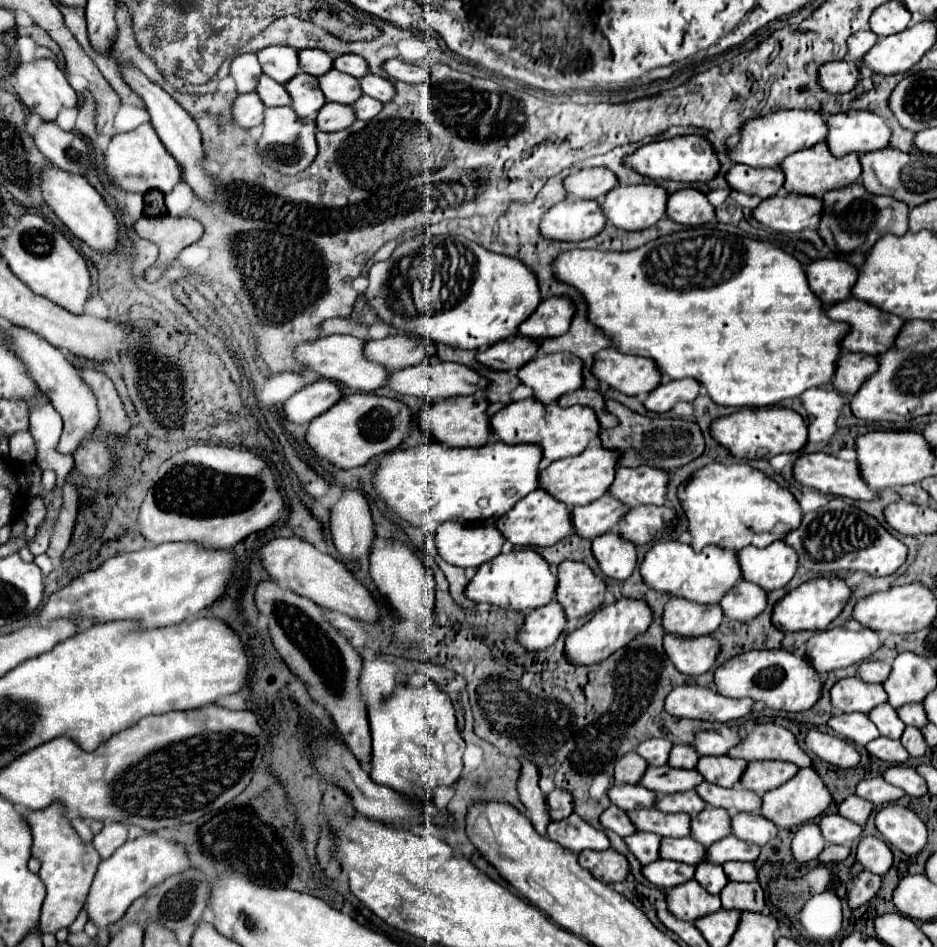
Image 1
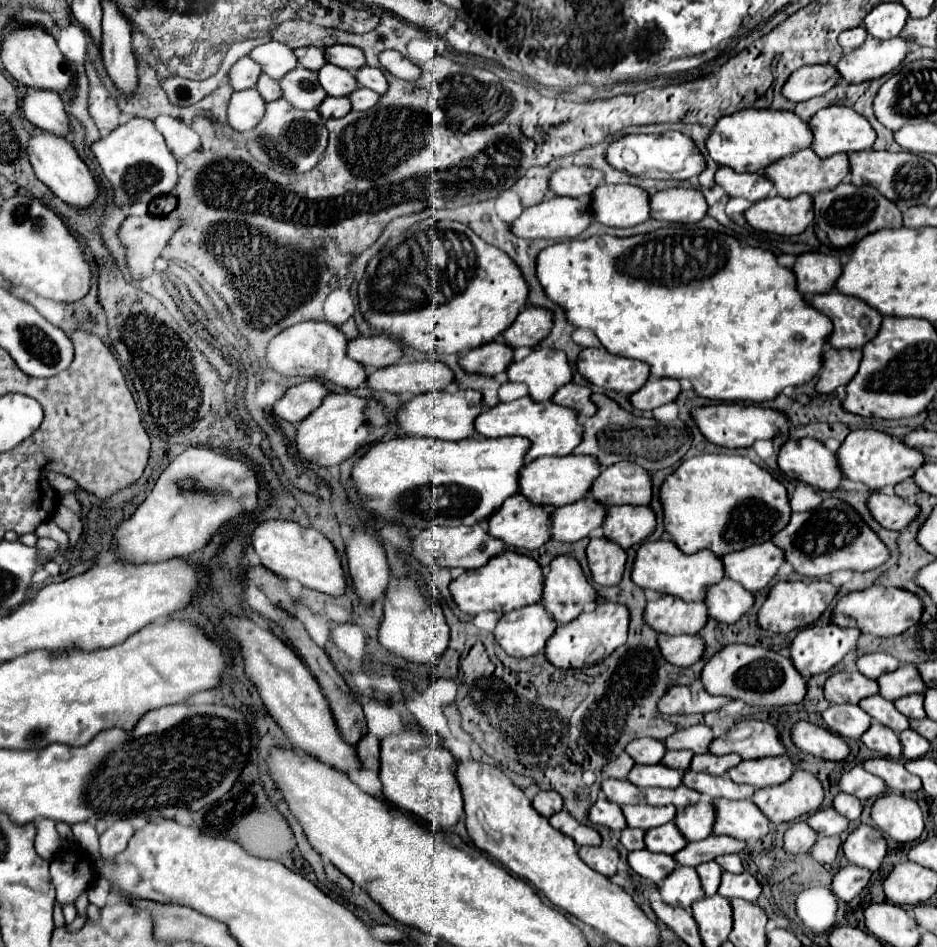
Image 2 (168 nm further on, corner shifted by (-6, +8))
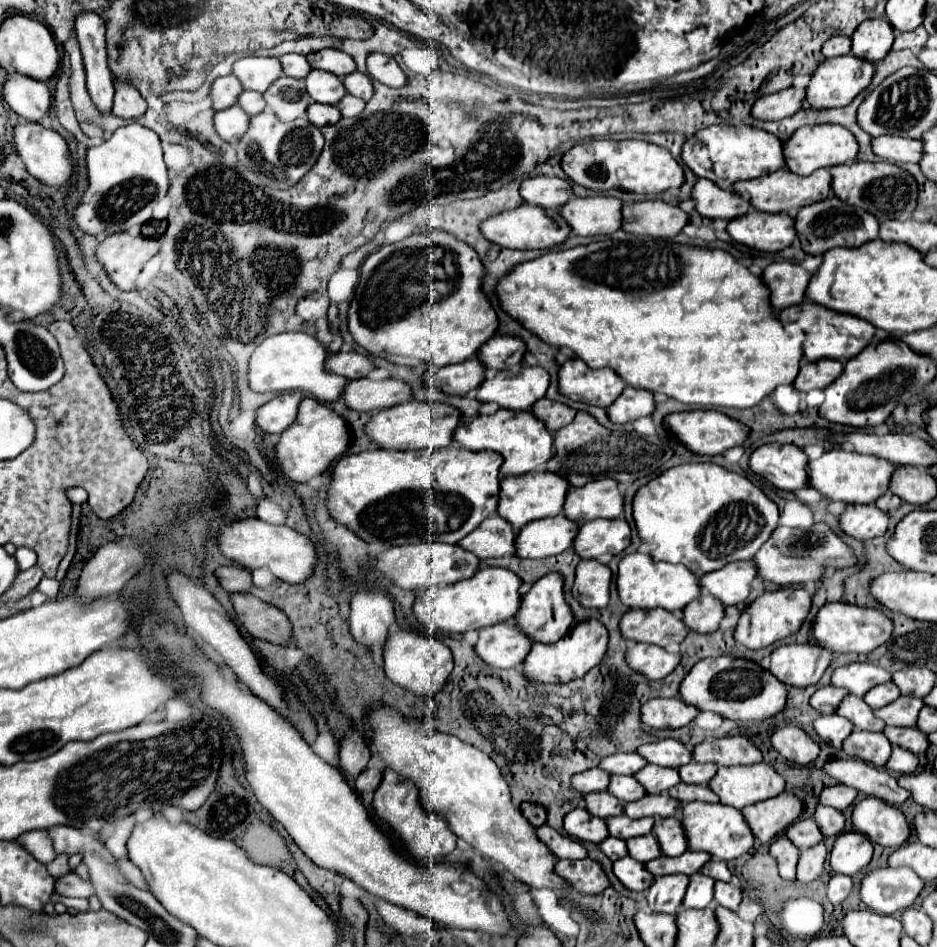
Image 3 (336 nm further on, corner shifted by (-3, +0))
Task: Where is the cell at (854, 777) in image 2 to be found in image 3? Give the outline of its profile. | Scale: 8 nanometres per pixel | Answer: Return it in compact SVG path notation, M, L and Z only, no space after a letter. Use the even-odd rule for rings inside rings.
M836 784L836 786L828 786L828 788L822 790L822 794L818 798L818 804L832 806L836 810L846 810L852 804L854 798L856 798L854 788L844 786L844 784Z

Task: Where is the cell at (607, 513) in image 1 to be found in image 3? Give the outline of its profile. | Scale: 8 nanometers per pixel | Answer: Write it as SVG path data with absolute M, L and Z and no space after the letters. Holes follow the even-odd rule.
M562 514L554 518L540 518L526 524L516 534L516 556L528 560L542 560L572 548L578 524L566 520Z

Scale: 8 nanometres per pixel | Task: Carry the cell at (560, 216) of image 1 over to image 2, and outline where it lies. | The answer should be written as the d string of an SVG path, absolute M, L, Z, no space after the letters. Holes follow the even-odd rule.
M547 193L541 204L525 208L523 214L511 224L513 234L519 238L557 238L557 240L577 238L585 228L589 228L593 220L591 194L581 198L565 197L569 196L555 196L554 193Z

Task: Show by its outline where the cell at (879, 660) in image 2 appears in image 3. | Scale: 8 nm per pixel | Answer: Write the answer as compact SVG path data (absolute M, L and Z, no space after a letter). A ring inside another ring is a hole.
M848 664L832 672L830 684L836 688L844 688L850 694L862 698L870 688L888 680L890 674L884 668L878 668L874 664Z

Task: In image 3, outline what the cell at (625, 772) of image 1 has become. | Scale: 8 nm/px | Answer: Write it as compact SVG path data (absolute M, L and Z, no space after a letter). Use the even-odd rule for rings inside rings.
M592 768L592 770L584 770L580 774L574 774L570 780L570 786L572 786L572 790L586 796L586 794L596 792L596 790L606 790L608 780L610 780L608 772L604 772L600 768Z

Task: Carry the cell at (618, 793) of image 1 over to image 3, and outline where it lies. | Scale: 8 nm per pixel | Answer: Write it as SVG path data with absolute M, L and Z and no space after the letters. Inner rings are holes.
M608 792L586 794L584 802L586 802L586 810L598 818L618 816L618 814L622 814L622 808L624 808L624 802L616 800L616 796L610 796Z

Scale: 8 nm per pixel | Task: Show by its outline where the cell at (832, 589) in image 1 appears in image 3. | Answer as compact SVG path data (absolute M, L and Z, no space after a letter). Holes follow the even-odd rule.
M784 586L784 588L772 590L772 592L764 592L752 604L748 604L744 608L744 612L740 614L736 630L734 630L734 640L750 650L760 650L778 640L784 640L802 626L804 618L808 616L810 602L812 602L812 594L806 592L804 588Z

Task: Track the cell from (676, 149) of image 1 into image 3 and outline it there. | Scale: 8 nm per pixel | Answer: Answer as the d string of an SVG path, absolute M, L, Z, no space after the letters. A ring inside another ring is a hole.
M588 140L564 152L560 166L570 182L596 192L618 188L636 194L660 194L668 188L680 188L684 182L684 172L670 152L644 140Z

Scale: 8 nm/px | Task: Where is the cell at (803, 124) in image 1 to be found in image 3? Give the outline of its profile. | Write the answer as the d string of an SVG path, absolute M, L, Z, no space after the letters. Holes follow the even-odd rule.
M712 126L696 132L682 146L682 162L698 176L728 190L738 180L760 178L784 168L782 140L754 126Z

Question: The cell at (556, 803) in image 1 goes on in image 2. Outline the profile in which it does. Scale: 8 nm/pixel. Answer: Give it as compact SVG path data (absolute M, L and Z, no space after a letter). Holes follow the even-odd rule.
M541 790L541 792L537 792L537 796L533 798L533 806L535 806L535 810L537 810L541 816L551 818L555 812L563 810L563 798L561 798L557 792L553 792L553 790Z

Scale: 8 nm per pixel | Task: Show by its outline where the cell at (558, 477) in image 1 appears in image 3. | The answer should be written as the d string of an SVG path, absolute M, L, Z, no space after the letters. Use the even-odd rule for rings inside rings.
M528 472L524 476L512 476L500 480L500 500L498 500L498 514L508 520L514 530L518 532L524 524L548 516L556 516L562 510L564 496L568 492L568 482L552 472Z

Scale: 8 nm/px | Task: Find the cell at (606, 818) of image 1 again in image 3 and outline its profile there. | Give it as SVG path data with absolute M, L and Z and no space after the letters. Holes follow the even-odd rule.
M576 808L564 816L564 830L568 836L582 842L602 842L608 838L606 822L588 814L584 808Z

